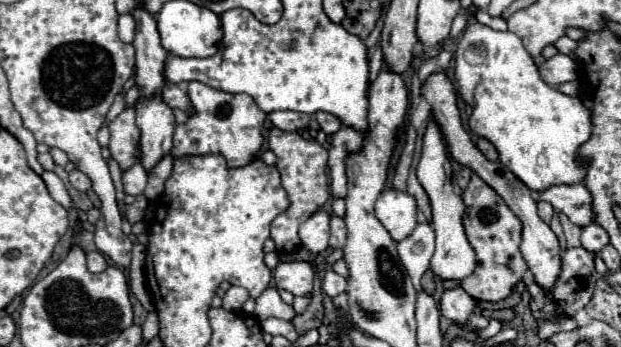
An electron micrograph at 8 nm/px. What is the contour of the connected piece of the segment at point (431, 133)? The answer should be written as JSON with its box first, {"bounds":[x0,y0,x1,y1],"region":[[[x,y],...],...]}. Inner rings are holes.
{"bounds":[418,118,476,282],"region":[[[434,118],[428,120],[426,132],[424,132],[424,142],[422,142],[422,158],[418,162],[418,180],[424,186],[426,194],[430,196],[430,204],[432,204],[432,228],[436,232],[436,254],[430,260],[430,270],[434,272],[434,276],[438,276],[442,282],[444,280],[464,280],[466,276],[472,274],[472,270],[476,268],[476,254],[464,234],[464,224],[462,224],[462,216],[464,216],[464,202],[462,198],[454,192],[454,184],[452,184],[452,162],[446,150],[446,142],[444,136],[440,132],[440,126],[436,124]]]}

